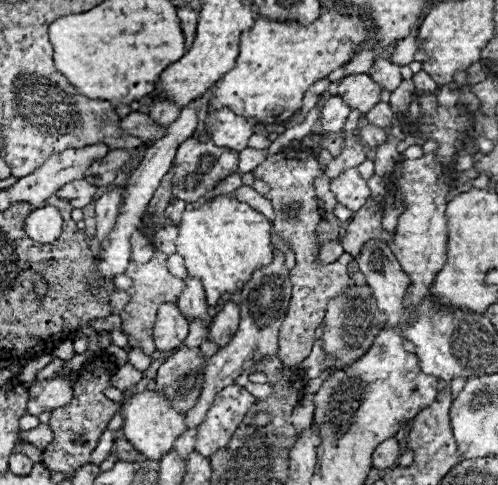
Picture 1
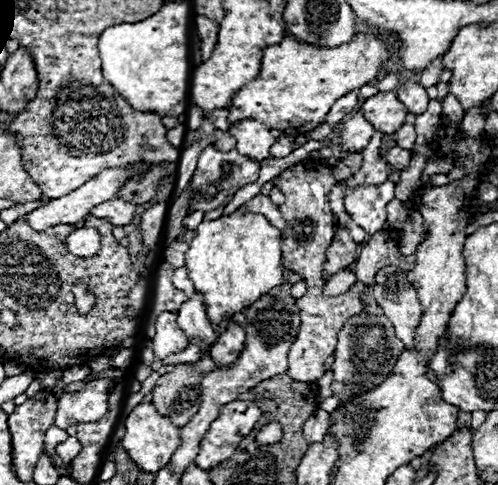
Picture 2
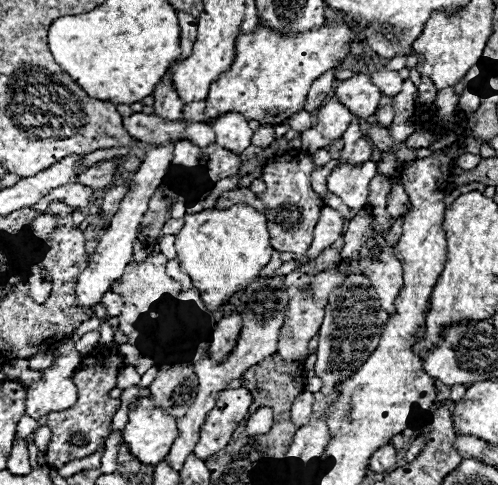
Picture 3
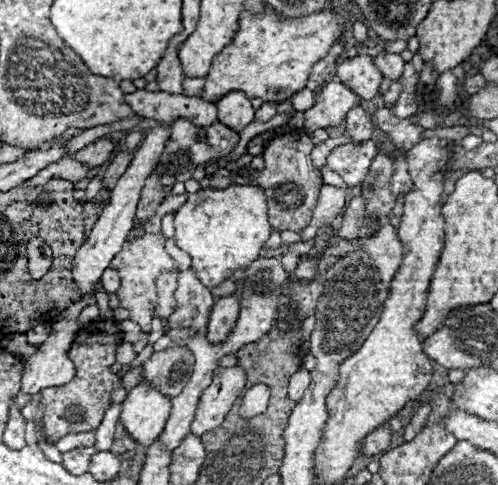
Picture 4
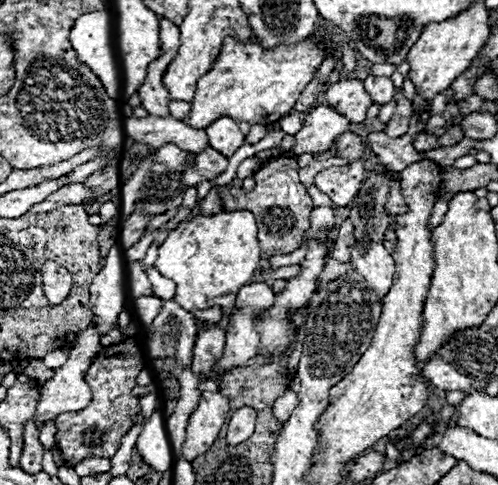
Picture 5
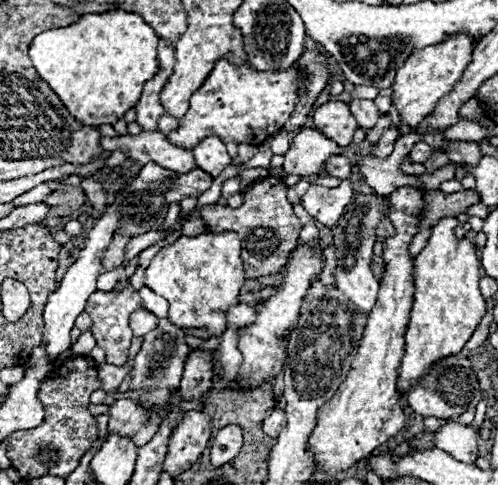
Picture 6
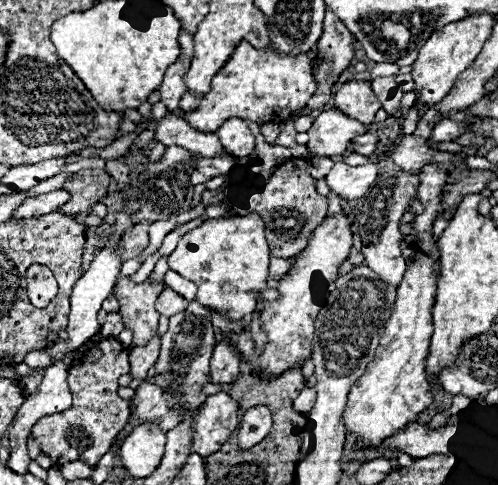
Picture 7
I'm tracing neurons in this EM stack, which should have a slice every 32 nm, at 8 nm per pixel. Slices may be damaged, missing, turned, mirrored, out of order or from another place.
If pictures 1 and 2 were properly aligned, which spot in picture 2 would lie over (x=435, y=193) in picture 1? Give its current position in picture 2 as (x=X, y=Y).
(x=455, y=224)

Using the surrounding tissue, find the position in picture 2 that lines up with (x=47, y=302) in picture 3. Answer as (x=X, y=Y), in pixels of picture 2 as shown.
(x=90, y=315)

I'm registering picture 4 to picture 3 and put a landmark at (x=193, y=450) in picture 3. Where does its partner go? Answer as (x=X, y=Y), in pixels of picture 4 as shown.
(x=189, y=427)

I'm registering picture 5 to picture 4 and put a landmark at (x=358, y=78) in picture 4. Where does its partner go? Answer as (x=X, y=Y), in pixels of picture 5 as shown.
(x=346, y=100)

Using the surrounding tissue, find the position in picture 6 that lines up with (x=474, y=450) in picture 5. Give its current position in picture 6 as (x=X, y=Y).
(x=447, y=475)

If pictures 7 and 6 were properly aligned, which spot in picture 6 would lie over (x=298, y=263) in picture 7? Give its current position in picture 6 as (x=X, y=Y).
(x=272, y=284)

